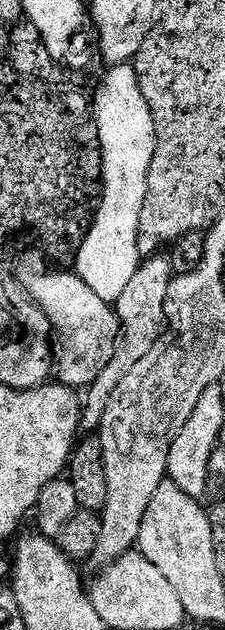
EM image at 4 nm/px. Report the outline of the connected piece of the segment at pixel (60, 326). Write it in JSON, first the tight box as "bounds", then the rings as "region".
{"bounds":[18,254,120,388],"region":[[[28,254],[21,260],[20,270],[18,269],[20,284],[27,290],[33,302],[40,307],[41,312],[52,321],[53,331],[58,335],[59,381],[73,388],[87,388],[94,380],[98,380],[98,372],[102,372],[102,368],[110,364],[110,356],[114,356],[120,336],[120,321],[116,318],[116,311],[110,303],[102,300],[102,296],[96,295],[77,274],[65,272],[60,268],[48,270],[49,263],[43,257],[41,258],[36,254]]]}

